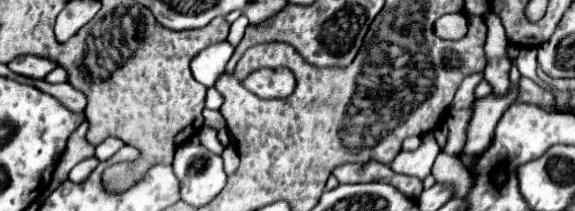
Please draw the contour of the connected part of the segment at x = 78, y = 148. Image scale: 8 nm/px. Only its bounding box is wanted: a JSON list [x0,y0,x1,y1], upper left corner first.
[47,122,95,192]

